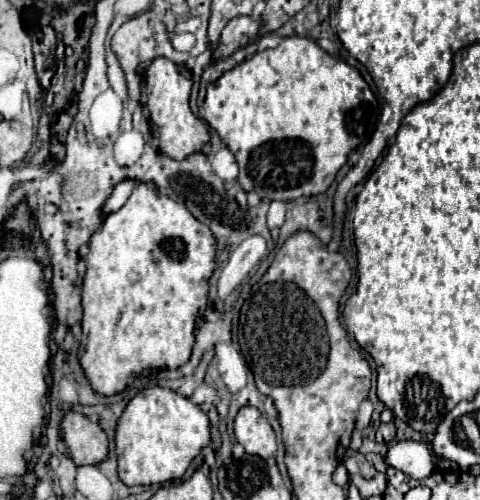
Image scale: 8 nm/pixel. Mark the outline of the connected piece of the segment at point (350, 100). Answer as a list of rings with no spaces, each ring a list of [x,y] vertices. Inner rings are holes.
[[[288,36],[276,48],[256,52],[250,60],[224,72],[220,80],[210,84],[202,118],[234,154],[240,168],[238,182],[246,192],[254,190],[260,198],[288,202],[326,192],[336,172],[346,164],[348,154],[362,146],[374,132],[380,106],[356,68],[330,56],[310,38]]]

